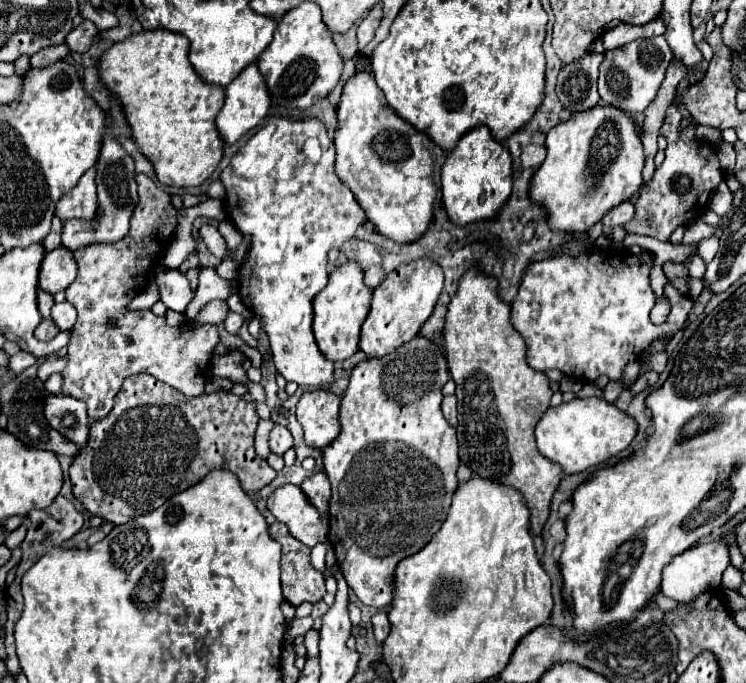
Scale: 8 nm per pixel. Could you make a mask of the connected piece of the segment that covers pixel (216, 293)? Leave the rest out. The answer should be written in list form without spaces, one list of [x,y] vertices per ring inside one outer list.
[[[202,268],[200,270],[200,284],[198,284],[198,294],[192,300],[192,304],[186,310],[186,318],[194,320],[196,314],[200,312],[202,306],[206,306],[208,302],[220,298],[220,300],[228,300],[232,296],[236,288],[232,286],[232,280],[224,280],[218,276],[216,268]]]

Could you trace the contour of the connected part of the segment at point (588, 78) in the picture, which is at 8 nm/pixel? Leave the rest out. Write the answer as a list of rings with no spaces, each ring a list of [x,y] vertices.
[[[582,56],[582,60],[566,64],[558,74],[556,94],[572,114],[586,112],[600,102],[596,92],[598,70],[604,56]]]

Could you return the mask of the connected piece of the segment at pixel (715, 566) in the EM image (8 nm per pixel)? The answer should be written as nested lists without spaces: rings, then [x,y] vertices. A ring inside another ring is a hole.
[[[718,536],[712,542],[700,542],[678,554],[662,572],[662,592],[672,600],[692,600],[698,592],[716,590],[720,586],[724,570],[730,566],[730,548],[726,536]]]

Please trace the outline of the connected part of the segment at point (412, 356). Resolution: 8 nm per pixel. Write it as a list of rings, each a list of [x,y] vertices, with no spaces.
[[[418,334],[414,336],[414,340],[398,346],[394,352],[388,352],[382,358],[366,358],[364,362],[358,362],[352,370],[350,376],[350,384],[348,390],[342,396],[342,404],[340,404],[340,424],[342,424],[342,432],[340,436],[326,446],[324,450],[324,472],[332,482],[332,498],[330,498],[330,532],[328,532],[328,540],[334,548],[338,566],[348,582],[348,586],[354,590],[354,594],[358,596],[360,602],[364,602],[366,606],[374,606],[374,608],[386,608],[392,600],[394,600],[394,570],[398,566],[400,560],[404,560],[406,556],[416,554],[418,550],[422,550],[432,536],[438,532],[438,528],[444,524],[448,510],[450,510],[450,502],[454,492],[458,490],[458,466],[460,466],[460,458],[458,458],[458,438],[456,438],[456,430],[446,424],[442,412],[440,412],[440,404],[442,404],[442,386],[450,380],[450,372],[448,372],[448,364],[446,364],[446,356],[444,356],[444,348],[430,342],[426,336]]]

